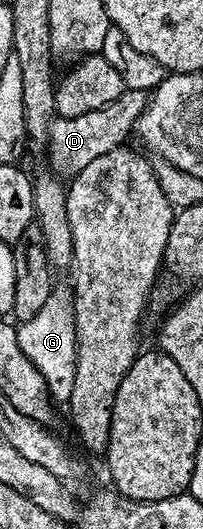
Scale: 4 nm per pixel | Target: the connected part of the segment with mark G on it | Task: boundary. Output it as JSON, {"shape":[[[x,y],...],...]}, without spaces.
{"shape":[[[54,288],[53,294],[43,303],[32,319],[17,325],[19,347],[23,347],[23,355],[31,359],[31,363],[39,371],[45,381],[45,388],[54,402],[68,402],[71,387],[75,387],[75,363],[77,362],[77,332],[75,331],[75,315],[73,314],[74,298],[68,288]]]}

